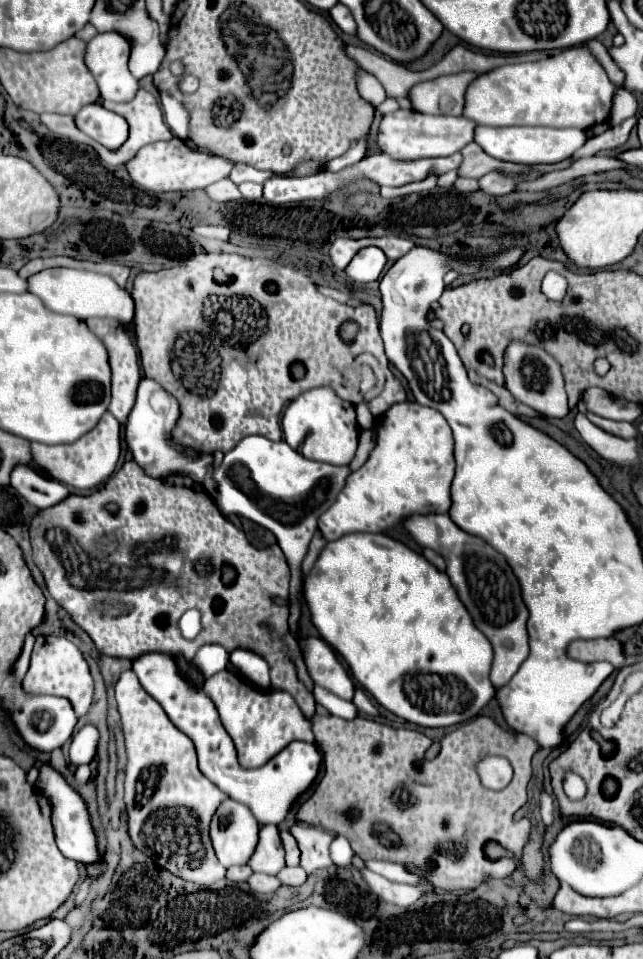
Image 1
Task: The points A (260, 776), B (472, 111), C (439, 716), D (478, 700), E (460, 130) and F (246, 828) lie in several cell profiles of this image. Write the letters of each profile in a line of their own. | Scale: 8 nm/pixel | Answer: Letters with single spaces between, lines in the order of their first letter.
A
B
C D
E
F

